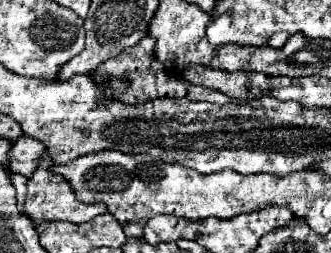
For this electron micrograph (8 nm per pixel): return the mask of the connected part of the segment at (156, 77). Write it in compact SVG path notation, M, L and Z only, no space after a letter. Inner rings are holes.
M145 36L139 44L135 44L131 48L125 48L119 56L103 62L91 74L93 80L97 84L103 84L103 82L109 84L109 78L123 78L123 80L127 80L129 88L127 90L119 90L119 94L117 94L117 100L121 100L125 104L143 104L143 102L155 100L155 98L183 98L187 94L187 88L191 84L185 78L173 76L171 72L167 72L165 66L155 60L153 46L155 46L155 40L149 38L149 36Z

